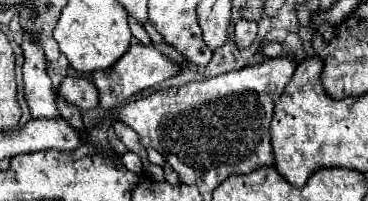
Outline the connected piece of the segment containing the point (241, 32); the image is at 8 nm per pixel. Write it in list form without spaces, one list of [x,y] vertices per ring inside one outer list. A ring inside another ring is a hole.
[[[242,19],[234,23],[234,43],[238,45],[238,49],[250,47],[254,39],[256,39],[256,23],[242,21]]]

